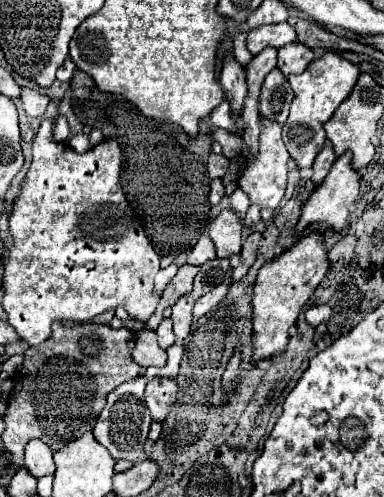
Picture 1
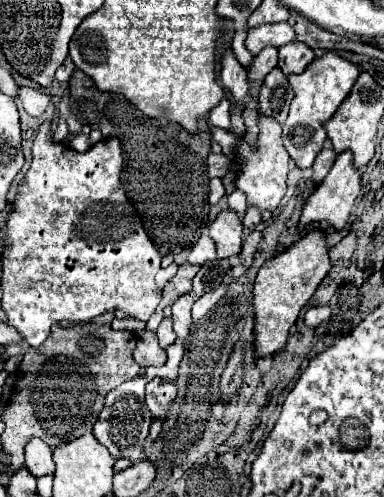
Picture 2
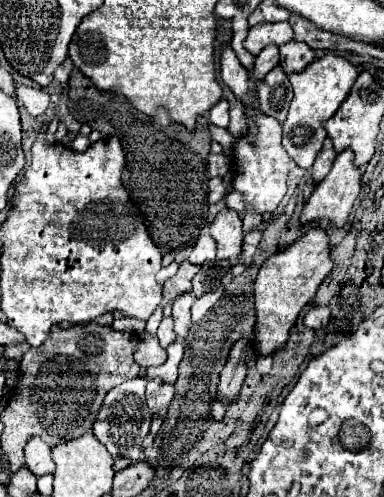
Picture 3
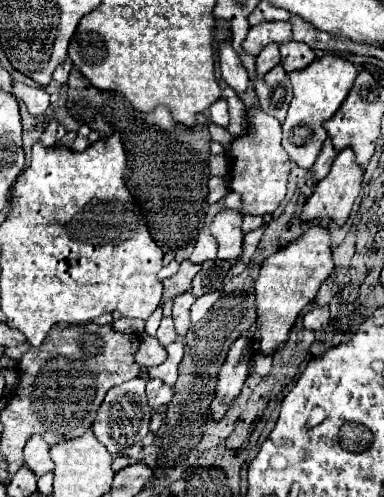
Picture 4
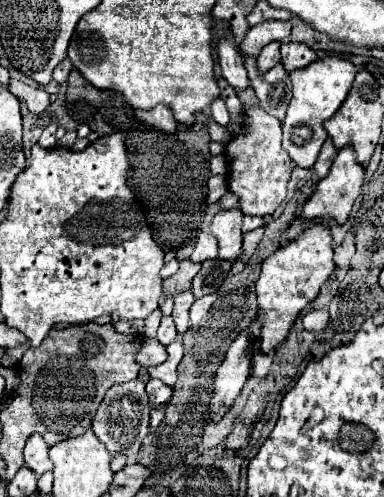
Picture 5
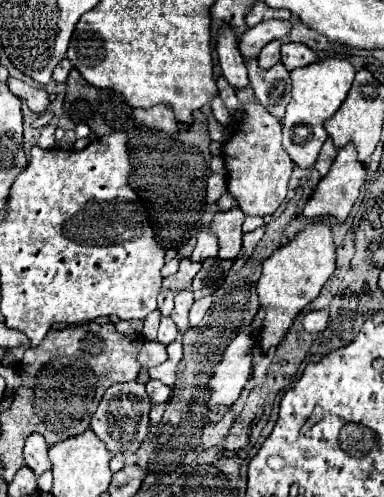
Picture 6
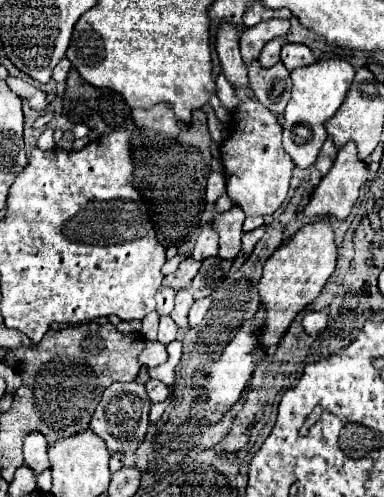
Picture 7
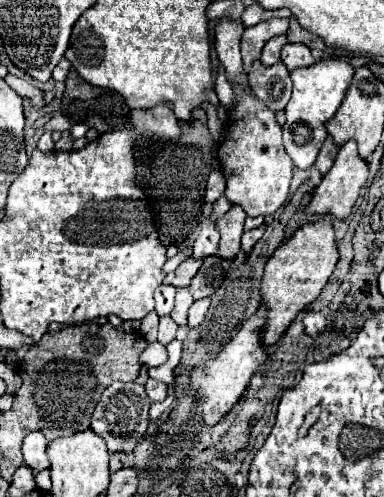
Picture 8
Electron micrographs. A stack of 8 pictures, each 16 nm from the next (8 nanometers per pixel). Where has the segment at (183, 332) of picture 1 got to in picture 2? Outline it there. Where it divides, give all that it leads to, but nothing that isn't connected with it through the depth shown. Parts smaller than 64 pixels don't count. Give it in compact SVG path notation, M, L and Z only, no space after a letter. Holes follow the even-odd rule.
M188 294L188 296L180 296L176 300L176 304L172 306L172 320L174 320L174 332L176 332L178 342L184 340L188 336L188 332L190 332L192 304L194 304L194 298L192 298L192 294Z

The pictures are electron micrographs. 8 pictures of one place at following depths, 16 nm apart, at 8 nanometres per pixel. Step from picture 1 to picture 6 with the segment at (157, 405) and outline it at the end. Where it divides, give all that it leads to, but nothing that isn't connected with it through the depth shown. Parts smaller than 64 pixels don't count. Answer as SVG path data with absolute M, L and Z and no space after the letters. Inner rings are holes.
M148 380L146 392L148 392L148 396L150 396L150 404L168 402L170 396L172 396L172 388L166 386L166 384L162 384L160 380Z

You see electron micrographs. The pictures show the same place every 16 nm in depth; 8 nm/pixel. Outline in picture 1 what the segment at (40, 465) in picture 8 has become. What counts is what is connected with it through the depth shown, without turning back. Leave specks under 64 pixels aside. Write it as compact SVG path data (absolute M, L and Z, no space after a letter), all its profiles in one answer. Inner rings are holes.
M32 440L26 446L26 454L24 454L24 468L34 476L34 478L42 478L48 474L54 474L56 466L52 460L52 450L40 442L40 440Z

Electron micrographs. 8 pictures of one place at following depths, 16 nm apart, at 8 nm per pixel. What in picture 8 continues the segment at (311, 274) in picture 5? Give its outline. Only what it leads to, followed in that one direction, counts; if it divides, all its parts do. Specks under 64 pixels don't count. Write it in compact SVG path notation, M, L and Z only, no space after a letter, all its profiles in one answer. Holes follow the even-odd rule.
M328 216L320 218L318 222L304 224L288 242L276 248L276 252L270 256L270 260L264 266L264 276L260 284L262 302L268 310L266 328L262 332L262 344L266 348L274 346L280 340L280 336L288 330L296 314L318 298L320 290L334 272L336 260L338 260L338 250L334 244L334 230Z

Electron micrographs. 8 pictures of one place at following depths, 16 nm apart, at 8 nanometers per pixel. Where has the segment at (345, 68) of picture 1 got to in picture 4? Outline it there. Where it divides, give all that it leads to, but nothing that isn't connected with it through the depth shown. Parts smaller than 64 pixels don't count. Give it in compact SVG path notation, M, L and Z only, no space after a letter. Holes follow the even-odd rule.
M326 54L318 60L314 60L308 68L304 68L304 72L292 72L290 74L290 82L294 88L294 98L290 102L288 108L288 116L286 122L282 124L284 128L284 138L282 138L282 146L286 148L288 156L300 166L300 168L312 168L324 140L326 140L326 130L324 130L324 120L332 118L334 112L340 108L340 104L344 102L344 98L348 96L354 78L356 78L358 70L354 64L350 64L348 60L334 56L334 54Z

